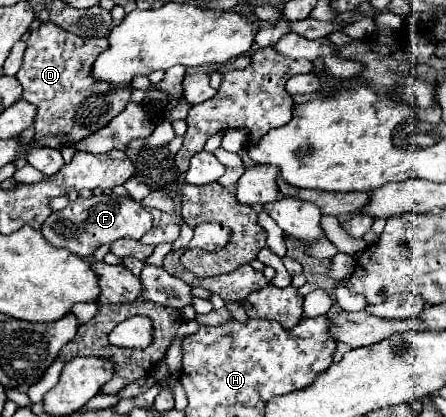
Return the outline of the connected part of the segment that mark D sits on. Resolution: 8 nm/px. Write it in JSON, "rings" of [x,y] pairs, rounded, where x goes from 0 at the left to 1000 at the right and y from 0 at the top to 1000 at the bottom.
{"rings":[[[101,53],[87,72],[70,77],[38,192],[52,206],[52,235],[83,254],[83,331],[105,321],[159,321],[159,331],[191,331],[280,264],[294,235],[294,206],[267,211],[204,182],[209,149],[240,115],[240,91],[177,91],[114,53]]]}

